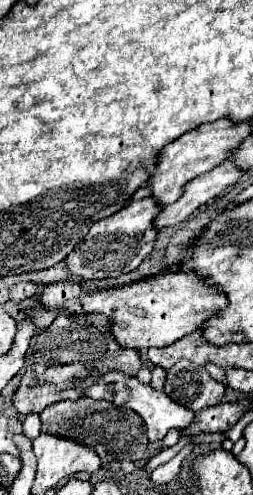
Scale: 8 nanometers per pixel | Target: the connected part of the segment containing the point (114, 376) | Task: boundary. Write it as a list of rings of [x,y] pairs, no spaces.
[[[109,371],[101,379],[97,379],[89,389],[85,389],[85,395],[91,399],[105,399],[117,407],[133,409],[147,425],[149,441],[161,441],[171,429],[185,429],[193,421],[193,411],[171,401],[163,391],[155,391],[151,385],[145,385],[137,381],[135,377],[129,377],[121,371]]]

